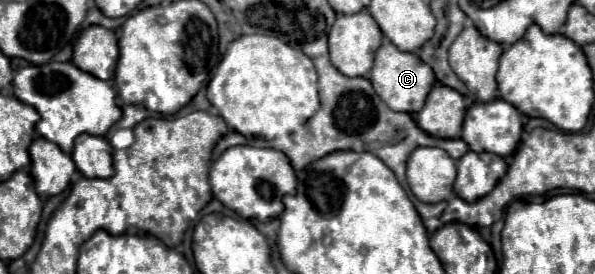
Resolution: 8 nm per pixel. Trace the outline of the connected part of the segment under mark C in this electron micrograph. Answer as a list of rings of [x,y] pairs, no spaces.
[[[385,41],[379,51],[375,53],[375,65],[369,73],[369,81],[375,87],[375,93],[387,103],[393,111],[405,111],[405,113],[419,113],[423,109],[423,103],[435,83],[435,75],[427,63],[423,63],[415,53],[399,51],[393,43]]]

